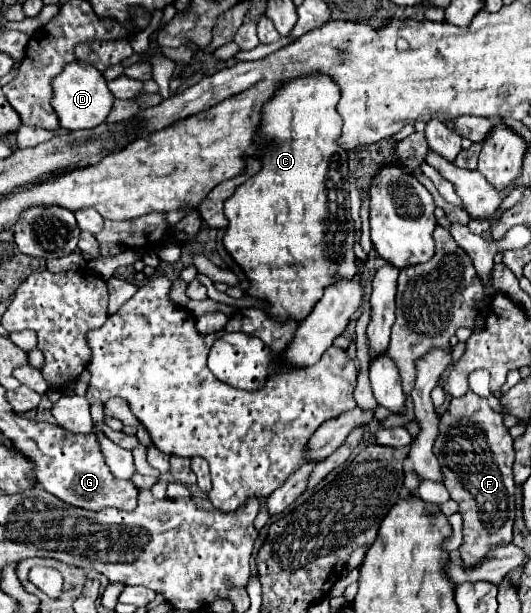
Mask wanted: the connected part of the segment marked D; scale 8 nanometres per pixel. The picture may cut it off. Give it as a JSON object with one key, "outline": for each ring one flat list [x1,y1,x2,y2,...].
{"outline":[[73,61,63,71,51,79,53,87,53,97,51,97,51,107,55,109,59,117,59,125,71,131,77,129,91,129,103,123,113,107,113,95,107,89,107,81,103,79,101,71,97,71,89,63,79,63]]}

